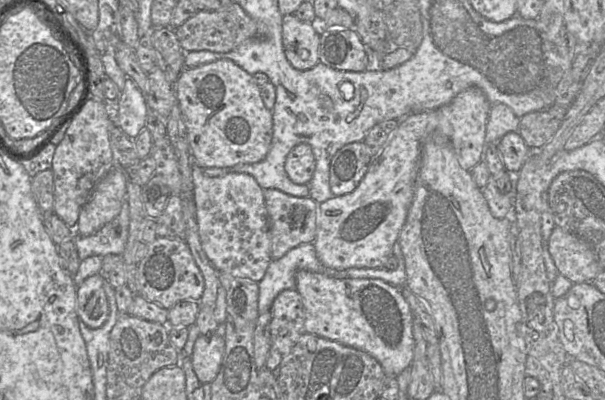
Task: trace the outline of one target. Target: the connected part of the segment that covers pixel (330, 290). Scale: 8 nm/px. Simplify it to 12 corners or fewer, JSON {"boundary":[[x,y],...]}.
{"boundary":[[299,270],[305,332],[409,368],[413,316],[381,279]]}

